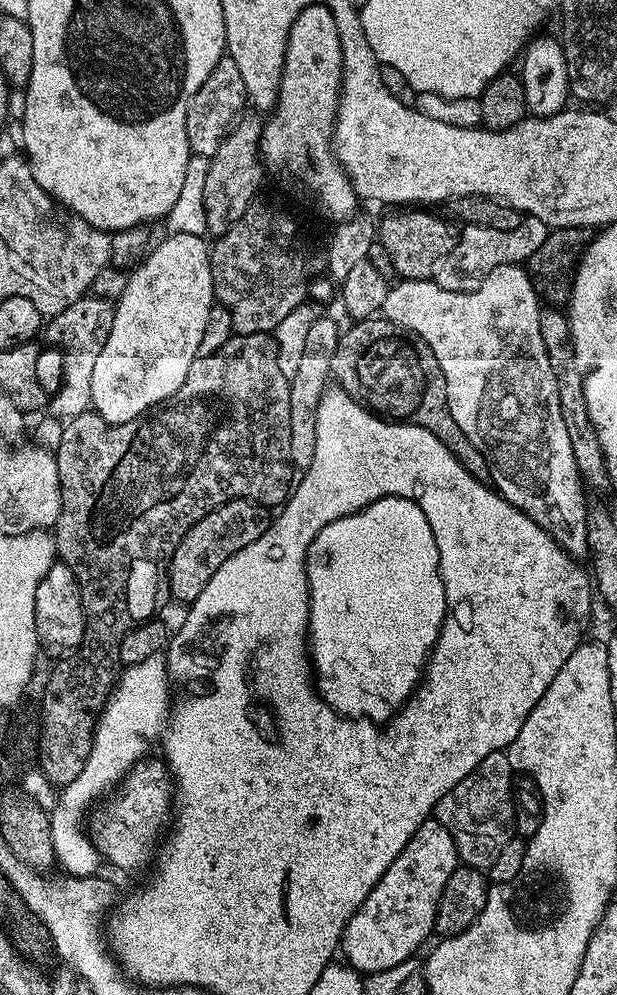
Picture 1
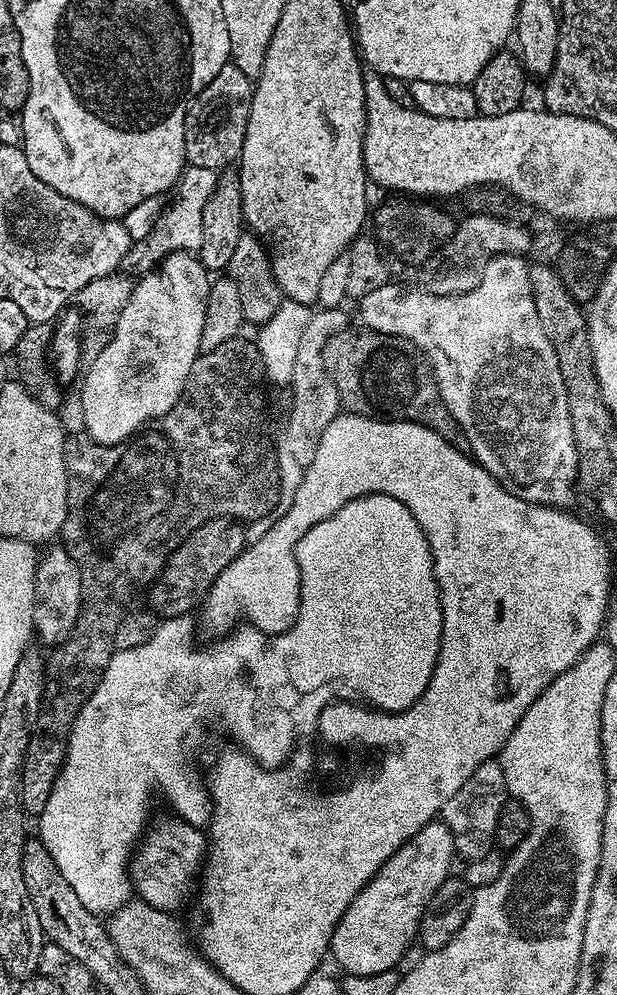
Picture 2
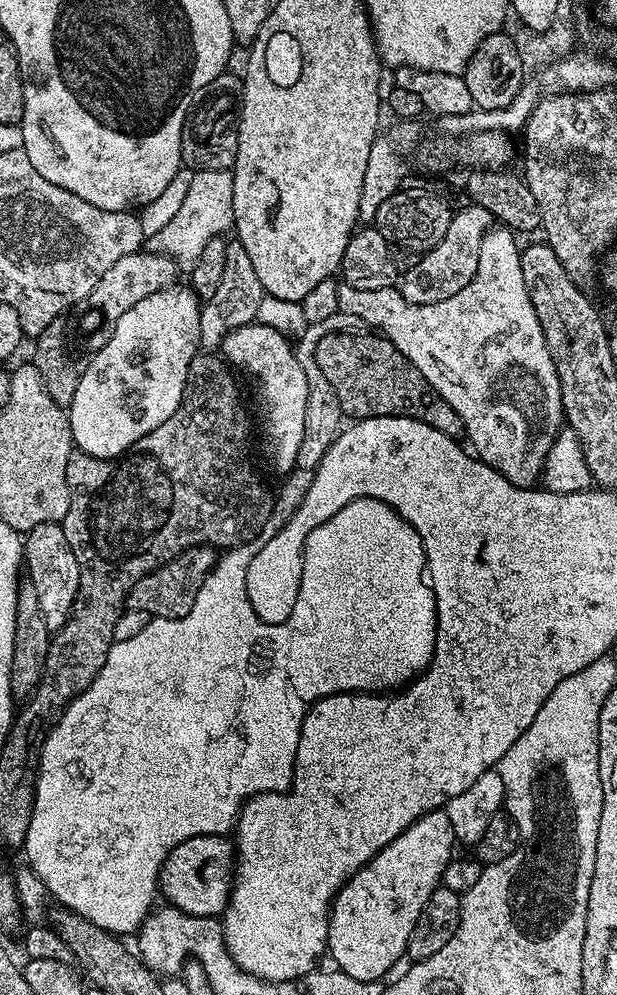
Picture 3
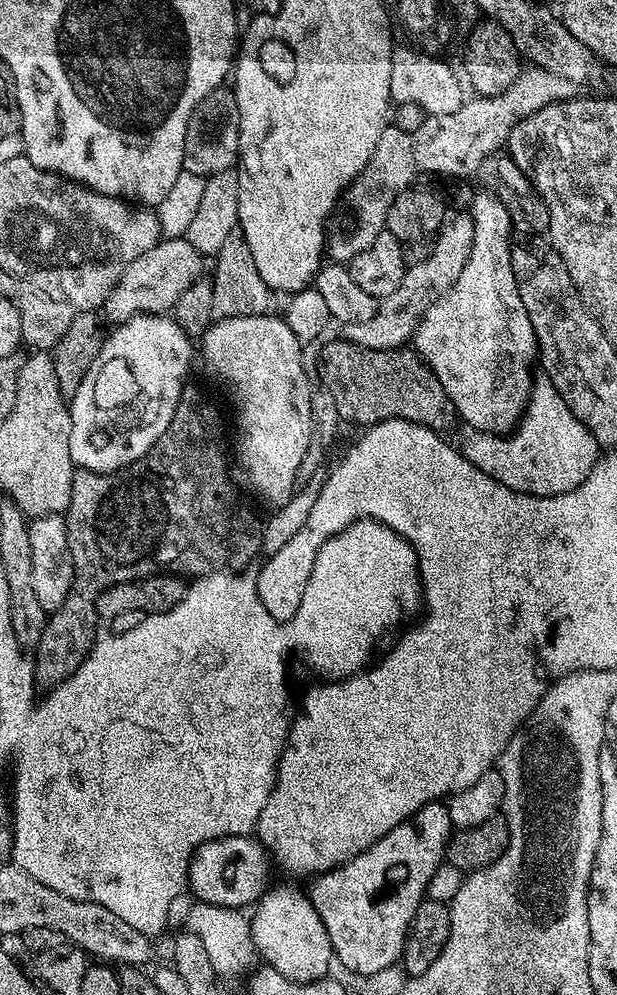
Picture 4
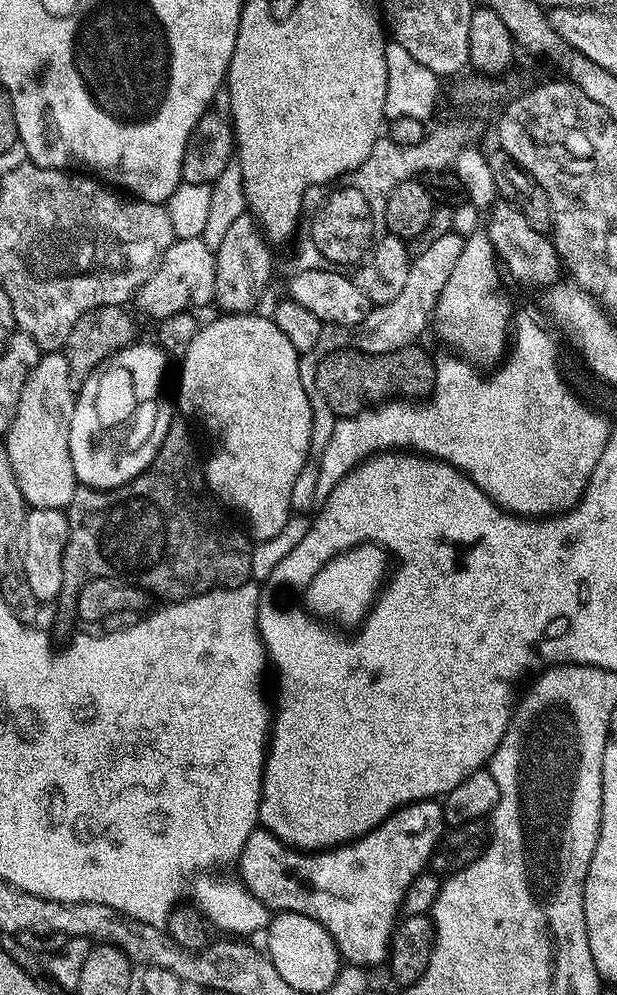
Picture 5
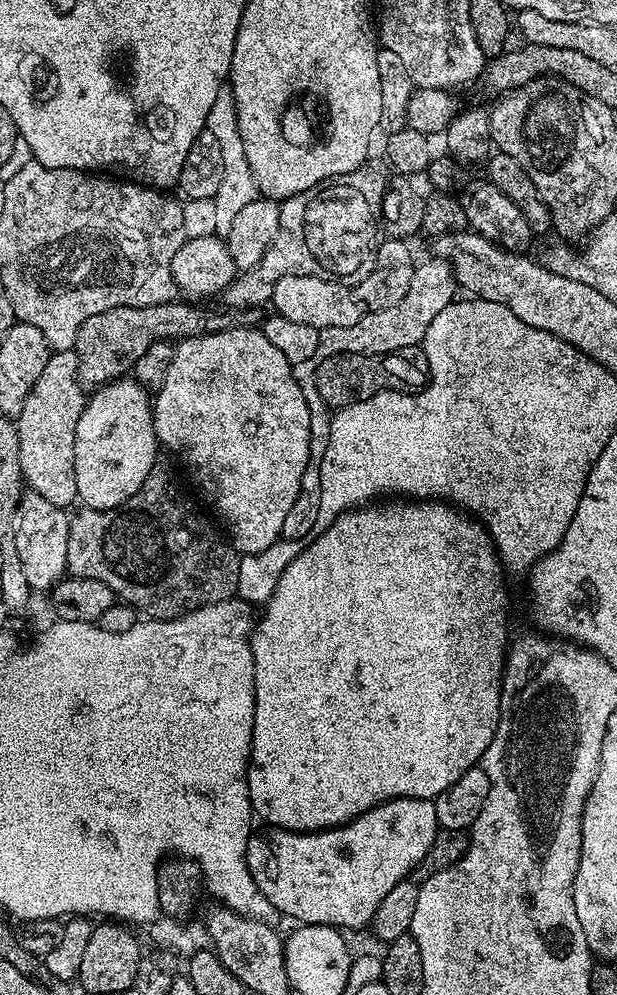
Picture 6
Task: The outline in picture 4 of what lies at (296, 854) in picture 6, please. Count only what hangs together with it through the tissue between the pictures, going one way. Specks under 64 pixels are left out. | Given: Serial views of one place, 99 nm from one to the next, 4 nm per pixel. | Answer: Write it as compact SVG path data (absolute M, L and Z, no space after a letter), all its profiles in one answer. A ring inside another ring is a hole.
M447 803L427 804L350 862L331 868L329 872L321 872L313 879L316 881L312 889L306 892L308 901L314 906L318 918L322 918L322 926L326 926L332 954L337 955L347 969L355 974L373 974L395 965L403 957L410 922L420 903L426 899L430 878L445 863L448 840L453 831ZM255 835L223 836L199 844L188 867L188 888L202 904L213 904L223 908L241 910L255 905L256 901L268 891L270 881L264 869L264 859L270 853Z

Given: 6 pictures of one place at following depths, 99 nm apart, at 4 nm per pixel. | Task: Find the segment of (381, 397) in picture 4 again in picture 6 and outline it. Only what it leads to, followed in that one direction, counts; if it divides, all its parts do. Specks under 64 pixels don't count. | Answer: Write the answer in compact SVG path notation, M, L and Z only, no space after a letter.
M420 344L406 346L379 356L364 353L340 353L326 358L317 368L318 393L329 408L345 408L369 399L371 392L388 392L393 388L396 394L415 394L428 385L432 378L432 367Z

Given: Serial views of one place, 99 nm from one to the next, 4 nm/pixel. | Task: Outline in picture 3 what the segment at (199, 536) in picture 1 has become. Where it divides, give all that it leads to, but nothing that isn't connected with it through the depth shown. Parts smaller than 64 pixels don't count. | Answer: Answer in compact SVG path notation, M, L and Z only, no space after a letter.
M208 538L192 540L186 546L177 550L166 562L162 562L146 578L140 580L138 587L132 591L132 608L146 610L154 618L165 616L181 616L194 606L202 586L214 578L214 574L223 566L226 556L223 551L215 548Z

